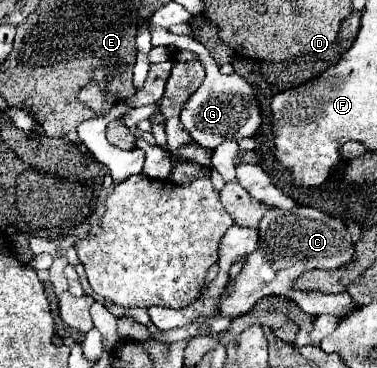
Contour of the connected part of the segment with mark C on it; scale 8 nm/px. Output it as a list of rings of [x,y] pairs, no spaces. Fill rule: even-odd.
[[[298,206],[292,210],[274,208],[266,212],[266,216],[258,224],[260,242],[254,254],[248,256],[242,272],[228,282],[228,294],[220,300],[218,316],[234,320],[252,310],[252,306],[264,296],[286,296],[294,300],[304,312],[312,316],[328,314],[328,308],[310,308],[304,304],[304,294],[294,288],[300,278],[300,270],[312,268],[340,268],[348,264],[354,256],[354,244],[350,240],[350,232],[344,222],[338,218],[330,218],[316,208]]]

